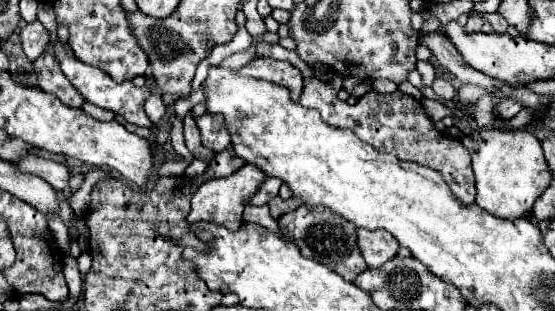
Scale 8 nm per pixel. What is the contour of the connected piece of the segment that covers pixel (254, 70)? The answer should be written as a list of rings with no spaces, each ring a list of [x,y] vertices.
[[[254,58],[244,68],[240,68],[238,74],[252,76],[258,80],[270,80],[270,82],[286,86],[286,88],[290,88],[290,96],[294,102],[298,102],[298,96],[302,92],[304,78],[302,78],[300,70],[296,66],[292,66],[290,62],[280,62],[280,60],[272,60],[272,58]]]

